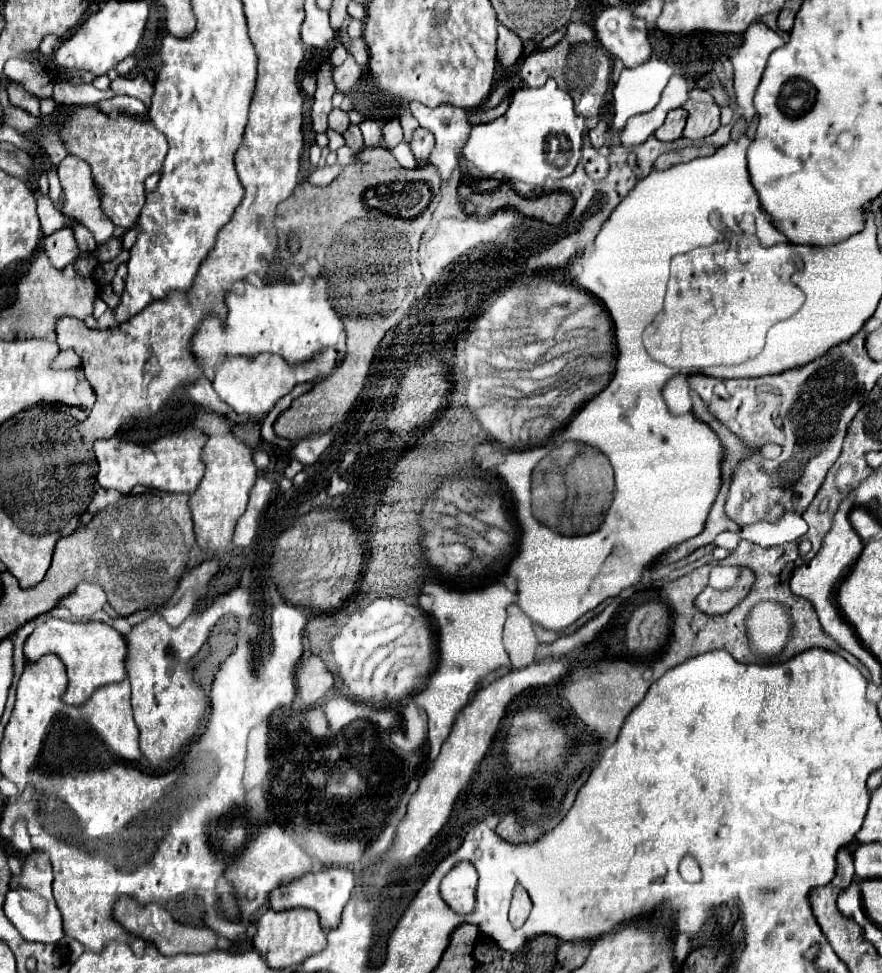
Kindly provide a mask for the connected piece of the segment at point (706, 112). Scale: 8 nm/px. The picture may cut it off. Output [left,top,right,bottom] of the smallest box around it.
[682,87,720,141]

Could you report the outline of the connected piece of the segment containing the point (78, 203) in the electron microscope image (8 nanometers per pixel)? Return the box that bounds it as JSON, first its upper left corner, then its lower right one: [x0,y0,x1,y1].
[58,155,114,245]

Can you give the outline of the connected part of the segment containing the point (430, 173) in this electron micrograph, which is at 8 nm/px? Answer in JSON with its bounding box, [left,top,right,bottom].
[406,165,440,185]

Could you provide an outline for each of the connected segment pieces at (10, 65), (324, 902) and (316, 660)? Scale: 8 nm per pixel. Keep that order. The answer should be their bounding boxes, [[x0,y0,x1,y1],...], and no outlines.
[[6,57,54,97],[270,867,356,929],[296,655,334,705]]

